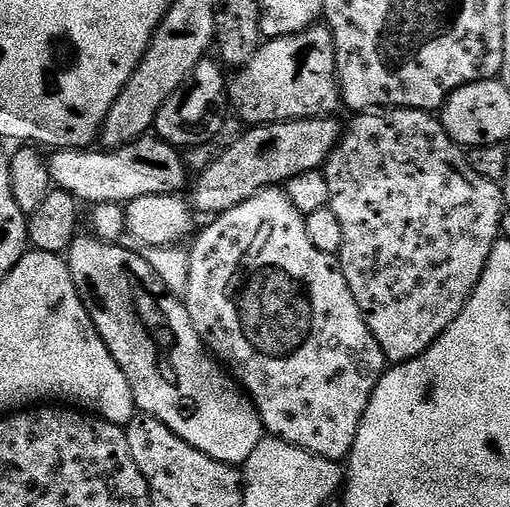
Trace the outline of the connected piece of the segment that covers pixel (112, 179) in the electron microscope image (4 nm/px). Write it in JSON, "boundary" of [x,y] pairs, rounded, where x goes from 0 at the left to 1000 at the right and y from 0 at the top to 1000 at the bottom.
{"boundary":[[[288,266],[284,270],[273,270],[269,278],[261,278],[257,286],[245,286],[233,294],[212,294],[206,298],[190,298],[192,302],[176,302],[184,298],[171,298],[169,294],[118,294],[96,304],[94,316],[98,320],[98,355],[104,359],[112,371],[133,377],[151,393],[157,400],[167,400],[171,396],[171,406],[182,408],[194,404],[196,400],[227,400],[229,404],[241,402],[245,398],[257,396],[259,393],[275,393],[282,385],[322,385],[324,381],[335,385],[349,385],[359,379],[357,371],[365,365],[365,347],[369,347],[369,335],[359,310],[359,304],[351,300],[343,288],[335,286],[331,278],[324,274],[312,274],[308,278],[302,266]]]}

